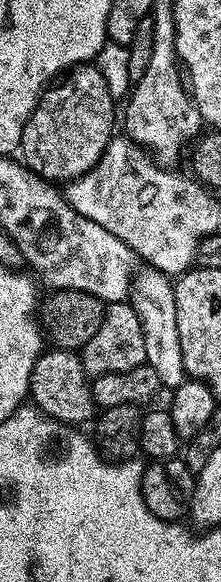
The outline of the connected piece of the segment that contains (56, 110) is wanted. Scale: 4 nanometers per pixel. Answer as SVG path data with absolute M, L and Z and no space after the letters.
M85 62L76 65L64 79L66 80L62 84L53 83L41 95L35 110L24 124L20 139L19 151L24 152L23 163L28 171L35 172L45 182L76 180L83 172L91 170L102 158L102 154L114 138L114 133L117 131L115 128L118 128L118 108L116 112L116 104L112 101L115 100L114 93L110 90L110 86L106 86L106 78L102 78L95 63Z

